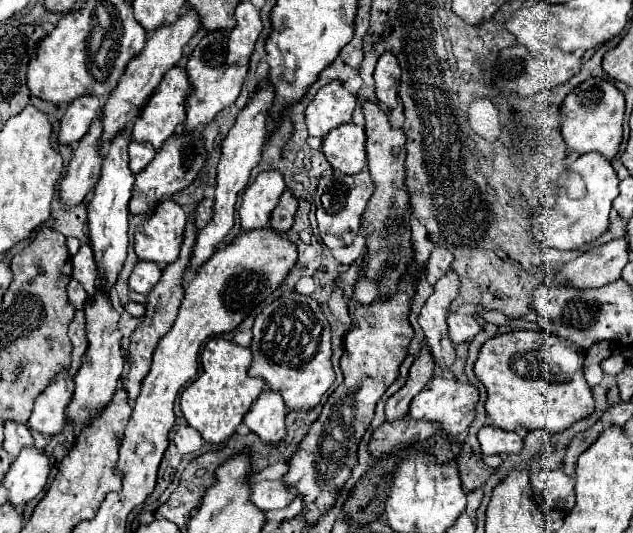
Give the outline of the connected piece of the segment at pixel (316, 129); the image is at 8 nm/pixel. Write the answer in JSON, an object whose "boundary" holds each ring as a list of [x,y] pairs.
{"boundary":[[[332,80],[322,86],[314,100],[306,106],[306,126],[310,136],[326,136],[336,126],[350,122],[356,108],[356,96],[348,92],[342,82]]]}

